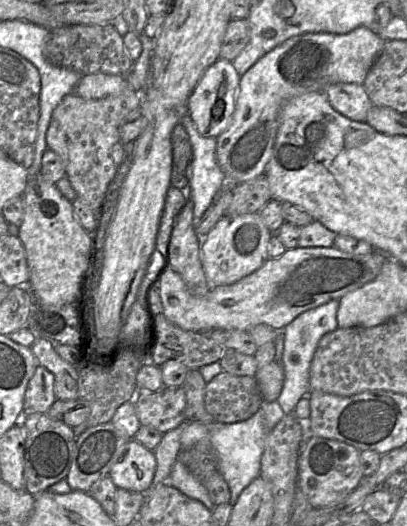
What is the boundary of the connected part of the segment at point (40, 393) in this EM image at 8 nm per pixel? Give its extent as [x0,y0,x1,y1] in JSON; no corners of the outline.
[23,364,56,415]

